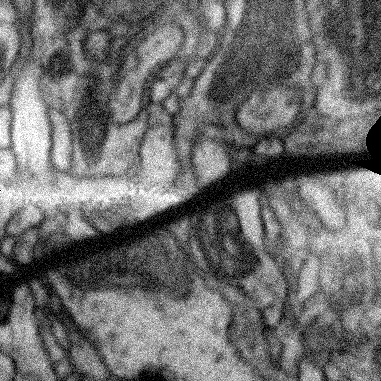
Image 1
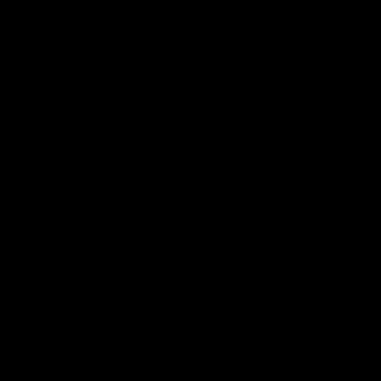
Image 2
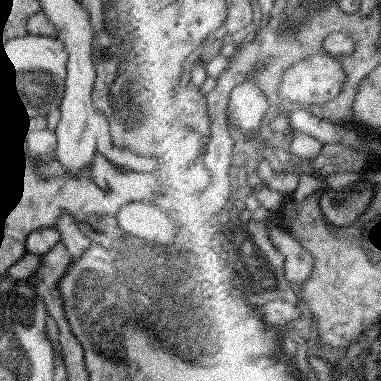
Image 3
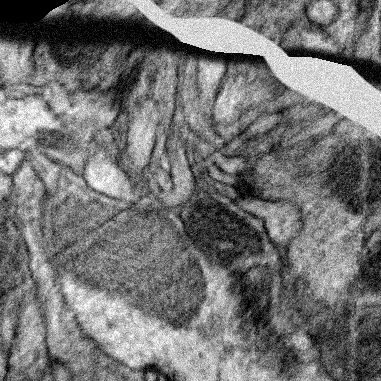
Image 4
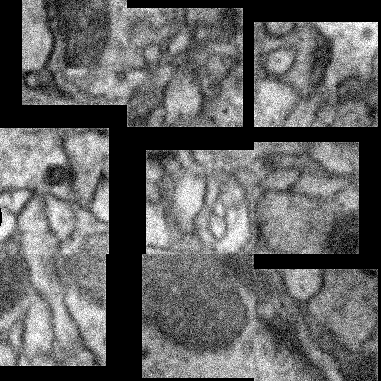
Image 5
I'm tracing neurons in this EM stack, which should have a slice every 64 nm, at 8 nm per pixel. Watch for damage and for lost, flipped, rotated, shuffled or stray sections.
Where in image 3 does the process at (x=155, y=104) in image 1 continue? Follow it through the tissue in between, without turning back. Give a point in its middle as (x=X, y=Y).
(x=190, y=112)

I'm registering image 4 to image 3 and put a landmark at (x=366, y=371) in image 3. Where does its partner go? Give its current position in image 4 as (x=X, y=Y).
(x=349, y=334)

